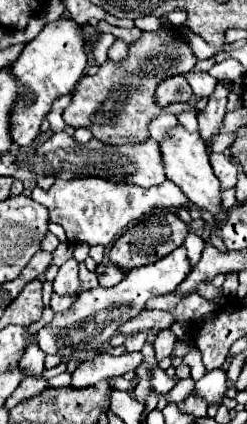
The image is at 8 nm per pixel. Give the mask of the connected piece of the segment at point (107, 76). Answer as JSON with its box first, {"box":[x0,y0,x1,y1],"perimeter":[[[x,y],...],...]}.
{"box":[63,17,199,145],"perimeter":[[[167,17],[159,19],[159,31],[143,31],[143,35],[129,45],[129,53],[121,61],[107,59],[95,75],[85,75],[73,93],[71,105],[65,109],[63,119],[71,127],[89,127],[93,137],[109,145],[123,145],[123,143],[139,143],[149,137],[147,125],[159,113],[181,113],[185,109],[193,109],[199,113],[191,103],[177,103],[165,109],[155,105],[155,89],[157,85],[173,75],[183,75],[191,69],[191,59],[187,53],[193,53],[189,43],[181,37],[179,27],[173,25]]]}

